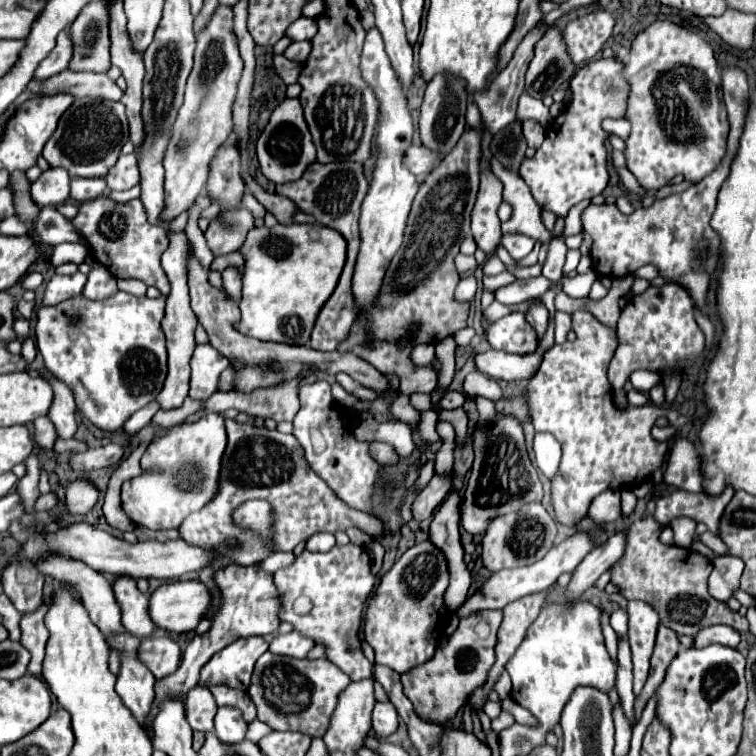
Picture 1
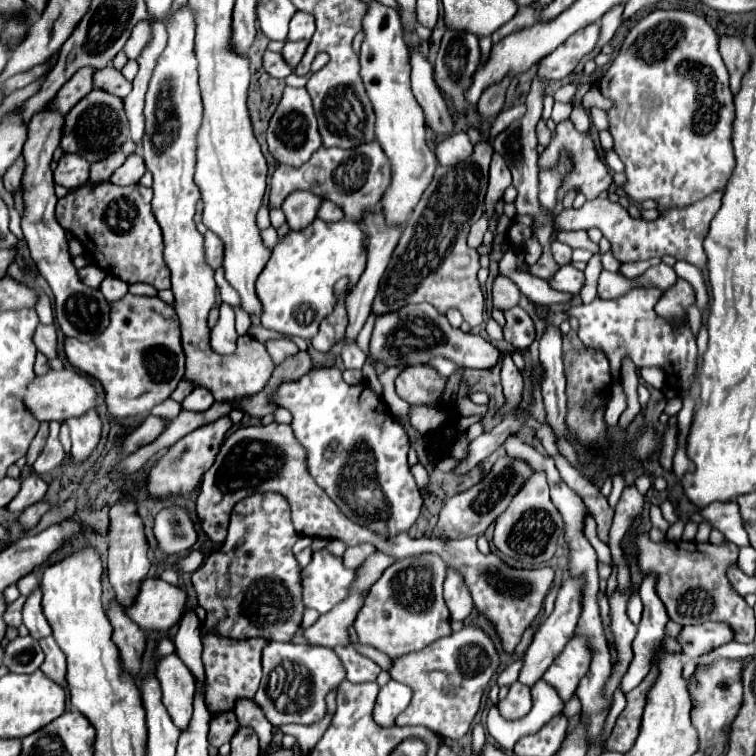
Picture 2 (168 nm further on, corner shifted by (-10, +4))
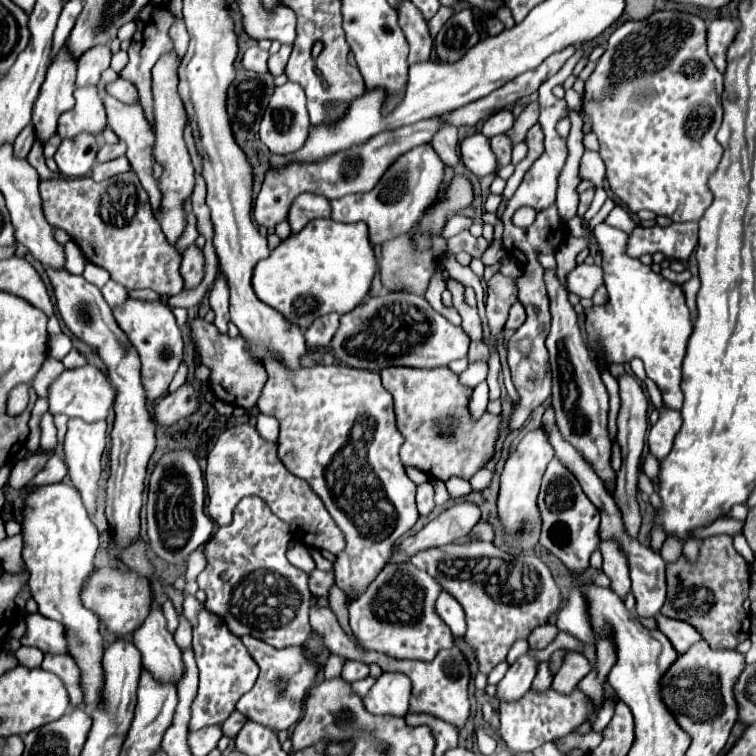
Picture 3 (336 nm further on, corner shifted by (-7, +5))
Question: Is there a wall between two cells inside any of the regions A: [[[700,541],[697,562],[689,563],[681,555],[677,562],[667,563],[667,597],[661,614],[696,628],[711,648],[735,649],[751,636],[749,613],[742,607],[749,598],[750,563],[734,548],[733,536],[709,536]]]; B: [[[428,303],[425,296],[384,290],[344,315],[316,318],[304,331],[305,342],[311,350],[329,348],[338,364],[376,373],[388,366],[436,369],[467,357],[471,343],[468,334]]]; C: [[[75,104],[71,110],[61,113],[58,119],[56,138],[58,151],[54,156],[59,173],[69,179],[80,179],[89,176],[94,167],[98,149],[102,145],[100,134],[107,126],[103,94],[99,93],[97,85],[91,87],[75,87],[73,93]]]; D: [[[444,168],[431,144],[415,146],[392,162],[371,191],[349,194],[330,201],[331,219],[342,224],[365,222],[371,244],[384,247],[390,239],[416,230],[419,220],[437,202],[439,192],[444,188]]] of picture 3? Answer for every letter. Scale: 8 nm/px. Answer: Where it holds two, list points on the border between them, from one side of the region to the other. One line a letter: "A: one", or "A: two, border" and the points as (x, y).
A: one
B: two, border (341, 315), (337, 329), (328, 347)
C: two, border (99, 135), (81, 132), (70, 138), (58, 140)
D: one

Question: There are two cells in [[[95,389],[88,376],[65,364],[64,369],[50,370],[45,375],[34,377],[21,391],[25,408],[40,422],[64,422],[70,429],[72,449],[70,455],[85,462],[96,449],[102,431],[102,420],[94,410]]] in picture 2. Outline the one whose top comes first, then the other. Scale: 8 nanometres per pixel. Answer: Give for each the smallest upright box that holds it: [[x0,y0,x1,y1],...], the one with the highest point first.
[[21,364,95,423],[64,409,102,462]]

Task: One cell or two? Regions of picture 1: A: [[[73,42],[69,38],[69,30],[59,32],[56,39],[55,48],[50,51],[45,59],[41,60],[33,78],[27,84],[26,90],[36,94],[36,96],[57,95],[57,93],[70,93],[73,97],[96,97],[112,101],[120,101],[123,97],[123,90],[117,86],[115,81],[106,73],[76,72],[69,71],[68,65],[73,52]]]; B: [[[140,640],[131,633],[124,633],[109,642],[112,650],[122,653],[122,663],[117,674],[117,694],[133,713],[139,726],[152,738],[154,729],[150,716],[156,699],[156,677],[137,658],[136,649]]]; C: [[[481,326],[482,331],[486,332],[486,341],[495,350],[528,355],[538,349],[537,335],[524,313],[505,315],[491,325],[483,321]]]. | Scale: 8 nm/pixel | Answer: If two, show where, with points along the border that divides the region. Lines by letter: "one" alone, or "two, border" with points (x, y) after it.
A: two, border (67, 68), (46, 78), (32, 80)
B: one
C: one

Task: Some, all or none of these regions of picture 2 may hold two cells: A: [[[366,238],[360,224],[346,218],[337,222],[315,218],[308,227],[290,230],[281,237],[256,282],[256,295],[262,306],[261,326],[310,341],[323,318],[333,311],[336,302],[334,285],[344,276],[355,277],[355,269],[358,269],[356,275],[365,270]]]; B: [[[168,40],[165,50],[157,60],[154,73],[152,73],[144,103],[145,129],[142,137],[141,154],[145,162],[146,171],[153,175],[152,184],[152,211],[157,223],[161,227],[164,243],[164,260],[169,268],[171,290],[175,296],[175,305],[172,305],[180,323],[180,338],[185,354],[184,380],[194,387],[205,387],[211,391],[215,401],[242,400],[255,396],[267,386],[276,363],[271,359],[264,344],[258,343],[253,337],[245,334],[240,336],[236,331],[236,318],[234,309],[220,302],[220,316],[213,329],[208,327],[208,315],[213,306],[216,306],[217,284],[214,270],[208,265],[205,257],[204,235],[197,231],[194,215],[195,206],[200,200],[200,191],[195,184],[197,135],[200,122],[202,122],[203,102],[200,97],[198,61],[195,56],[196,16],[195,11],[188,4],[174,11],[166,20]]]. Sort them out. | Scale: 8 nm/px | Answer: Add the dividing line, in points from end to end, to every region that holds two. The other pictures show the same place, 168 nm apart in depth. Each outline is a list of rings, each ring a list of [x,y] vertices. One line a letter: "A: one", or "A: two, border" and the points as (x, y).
A: one
B: two, border (210, 329), (209, 344), (219, 354), (232, 353), (236, 347), (236, 340), (240, 336)

